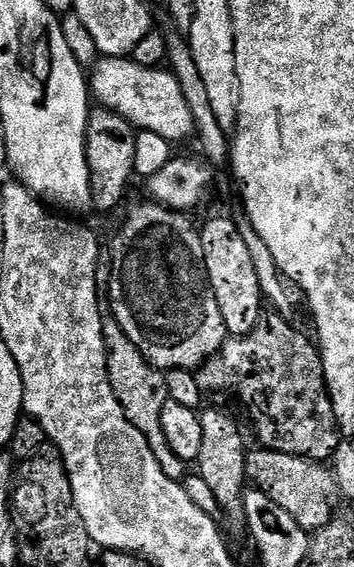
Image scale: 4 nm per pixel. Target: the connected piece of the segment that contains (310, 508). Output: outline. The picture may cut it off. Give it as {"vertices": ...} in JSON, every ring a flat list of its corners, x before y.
{"vertices":[[251,448,247,451,247,477,254,489,265,492,273,504,281,504,281,508,285,508,285,512,289,512,289,516,293,516,303,530,314,532,333,521,337,487,335,475,324,463,296,454]]}

